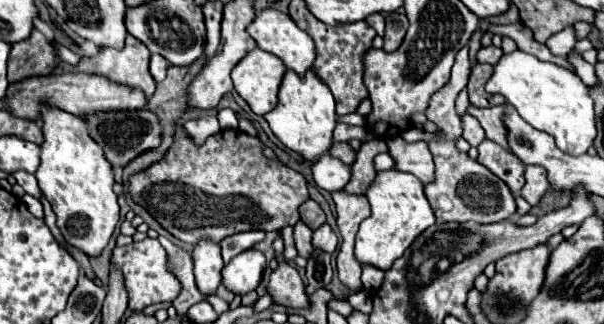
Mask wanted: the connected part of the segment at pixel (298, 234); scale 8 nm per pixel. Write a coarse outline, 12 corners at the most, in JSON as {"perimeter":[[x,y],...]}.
{"perimeter":[[305,222],[293,226],[293,240],[299,256],[309,258],[313,232]]}

